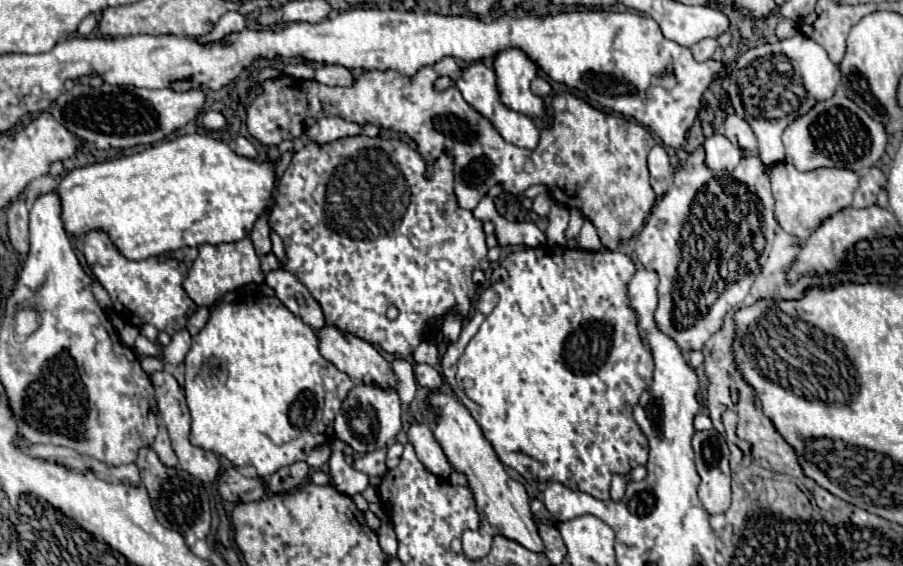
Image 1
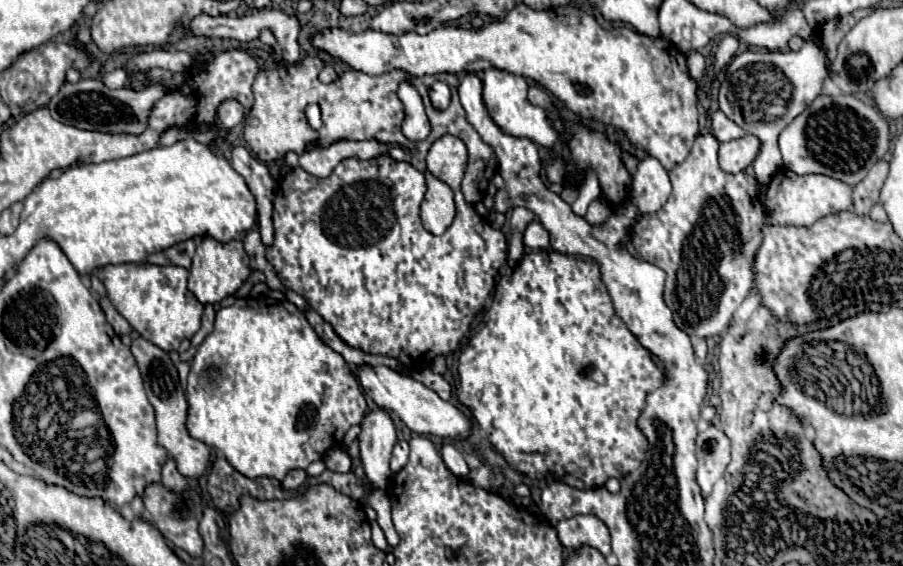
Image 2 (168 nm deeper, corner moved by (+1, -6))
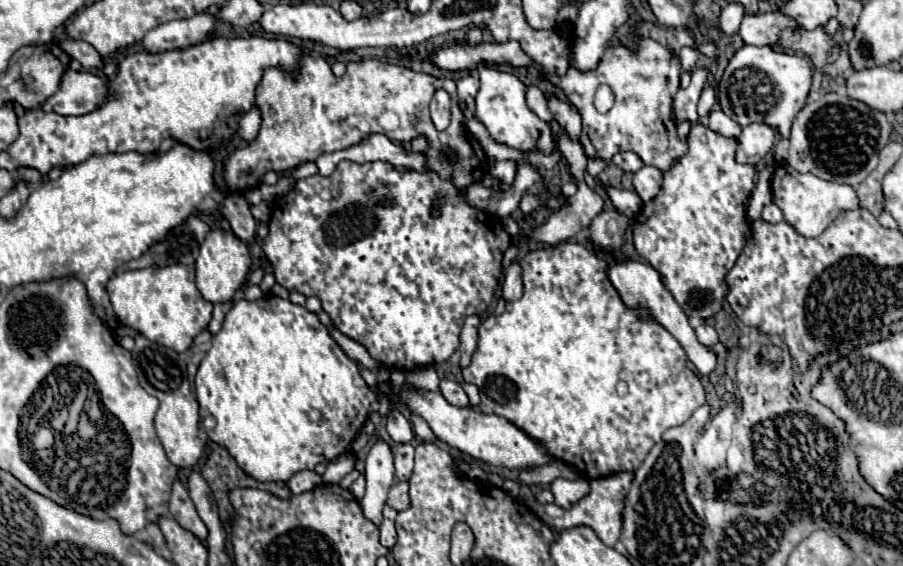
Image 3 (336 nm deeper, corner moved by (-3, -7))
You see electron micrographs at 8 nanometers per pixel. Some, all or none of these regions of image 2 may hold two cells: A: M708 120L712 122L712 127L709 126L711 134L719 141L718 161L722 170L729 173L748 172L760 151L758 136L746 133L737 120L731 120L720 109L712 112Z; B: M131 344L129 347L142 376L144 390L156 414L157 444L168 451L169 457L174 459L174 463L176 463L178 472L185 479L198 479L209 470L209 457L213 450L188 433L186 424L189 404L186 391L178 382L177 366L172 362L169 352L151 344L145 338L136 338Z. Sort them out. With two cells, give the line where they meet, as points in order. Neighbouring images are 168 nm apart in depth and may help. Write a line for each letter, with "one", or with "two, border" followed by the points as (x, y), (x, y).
A: two, border (747, 133), (735, 139), (719, 143)
B: one

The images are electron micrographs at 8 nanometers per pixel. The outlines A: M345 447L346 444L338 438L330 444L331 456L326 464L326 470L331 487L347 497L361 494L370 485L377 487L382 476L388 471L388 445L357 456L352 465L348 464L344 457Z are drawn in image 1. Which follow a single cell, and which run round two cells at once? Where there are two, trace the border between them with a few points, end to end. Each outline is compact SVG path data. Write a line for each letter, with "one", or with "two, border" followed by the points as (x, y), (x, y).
A: two, border (352, 464), (368, 477), (370, 484)

